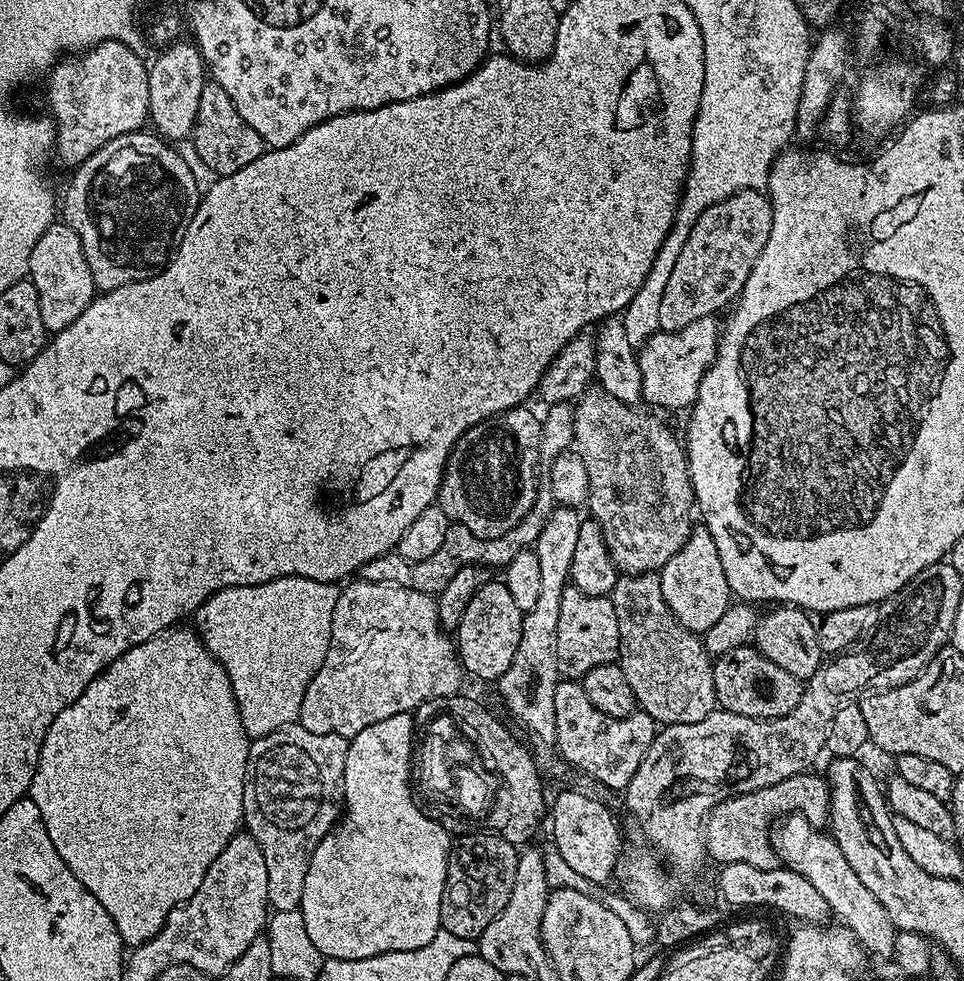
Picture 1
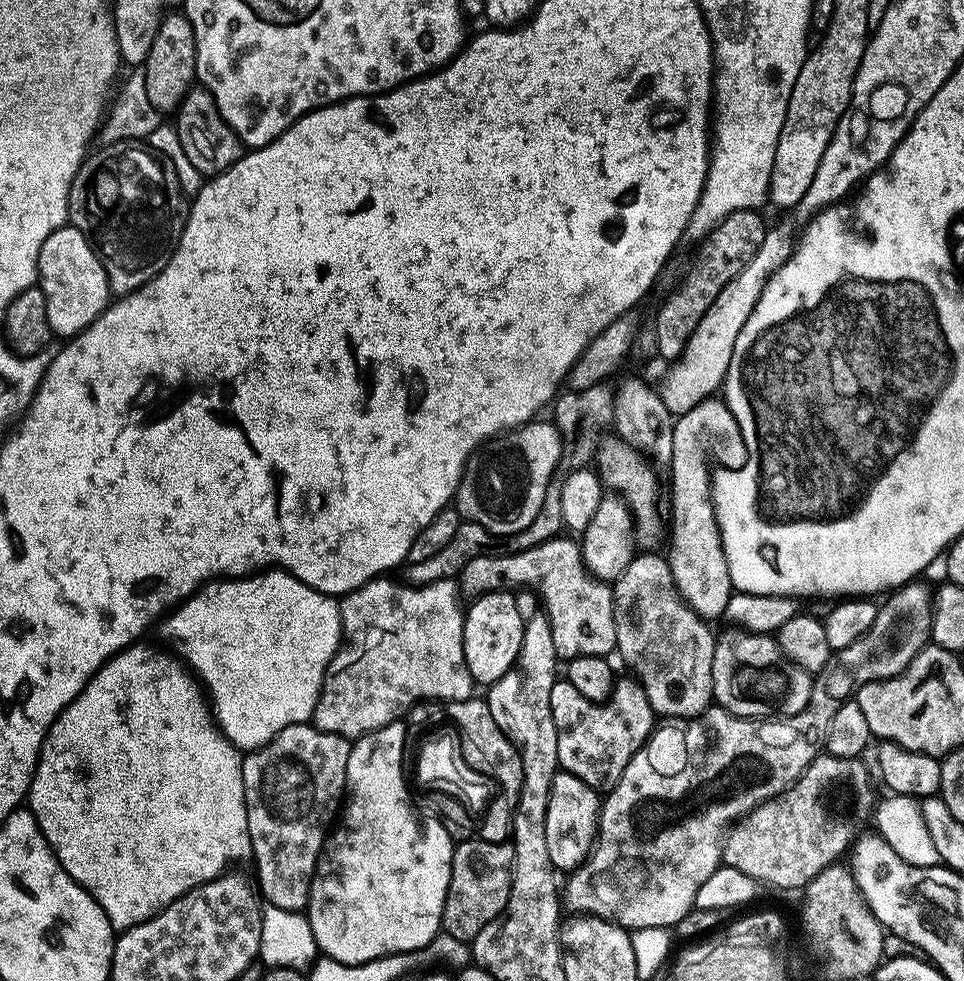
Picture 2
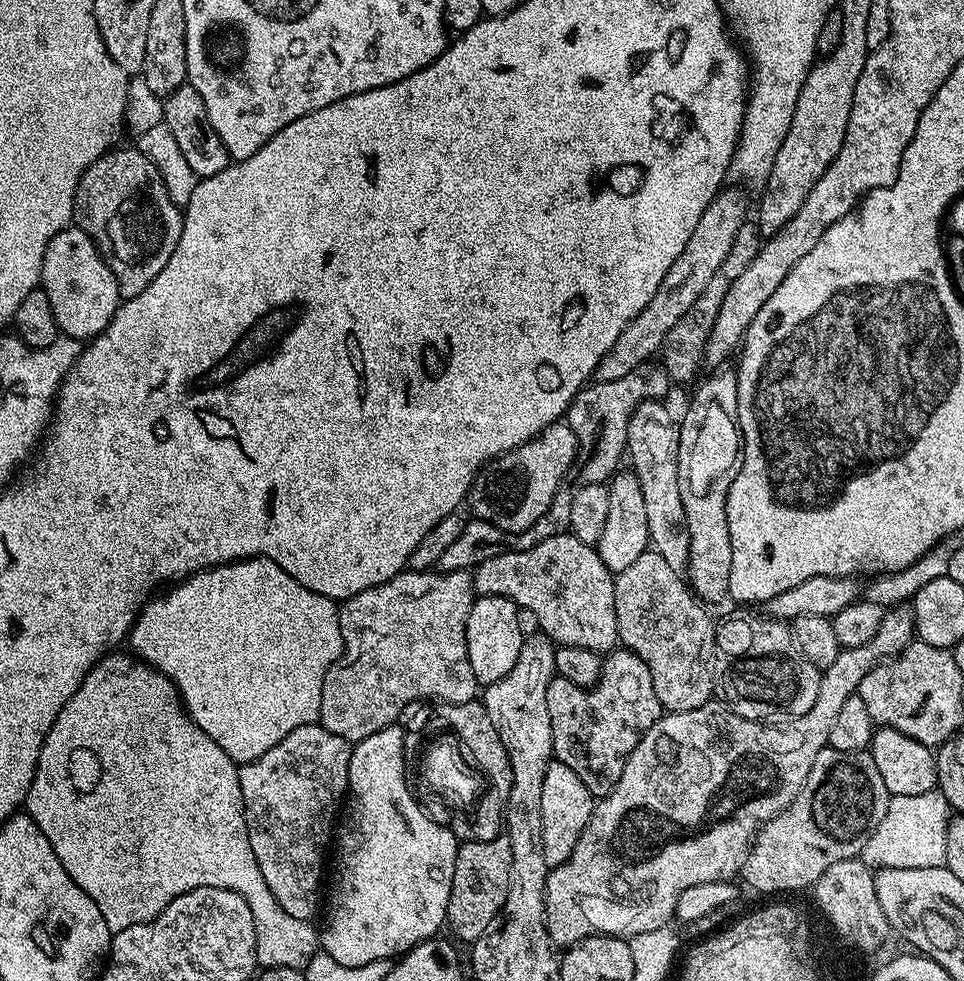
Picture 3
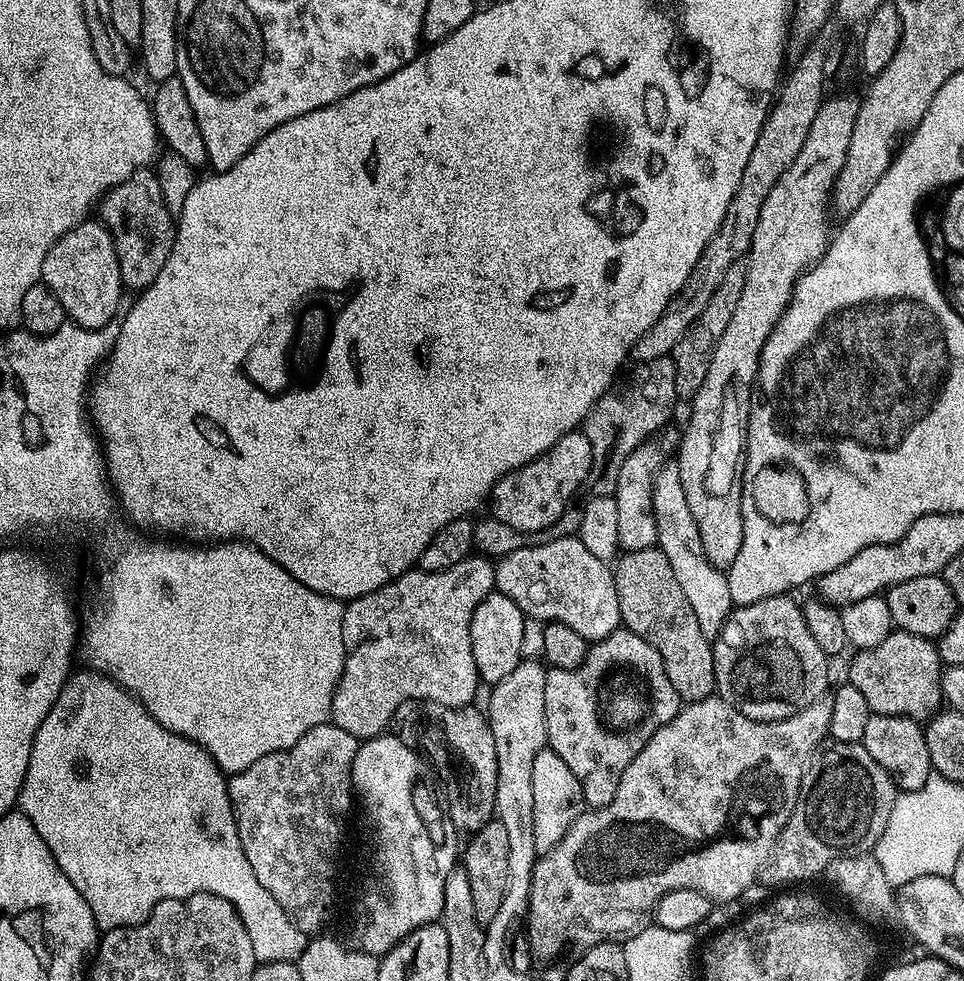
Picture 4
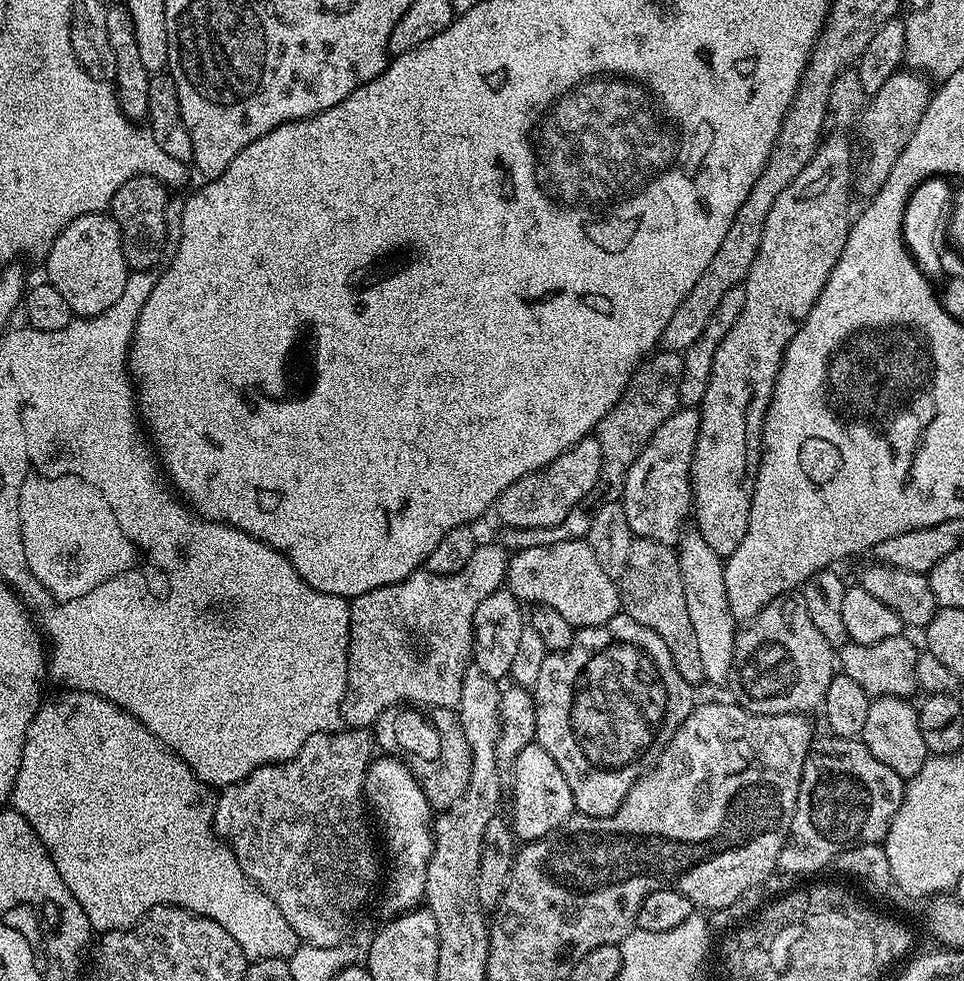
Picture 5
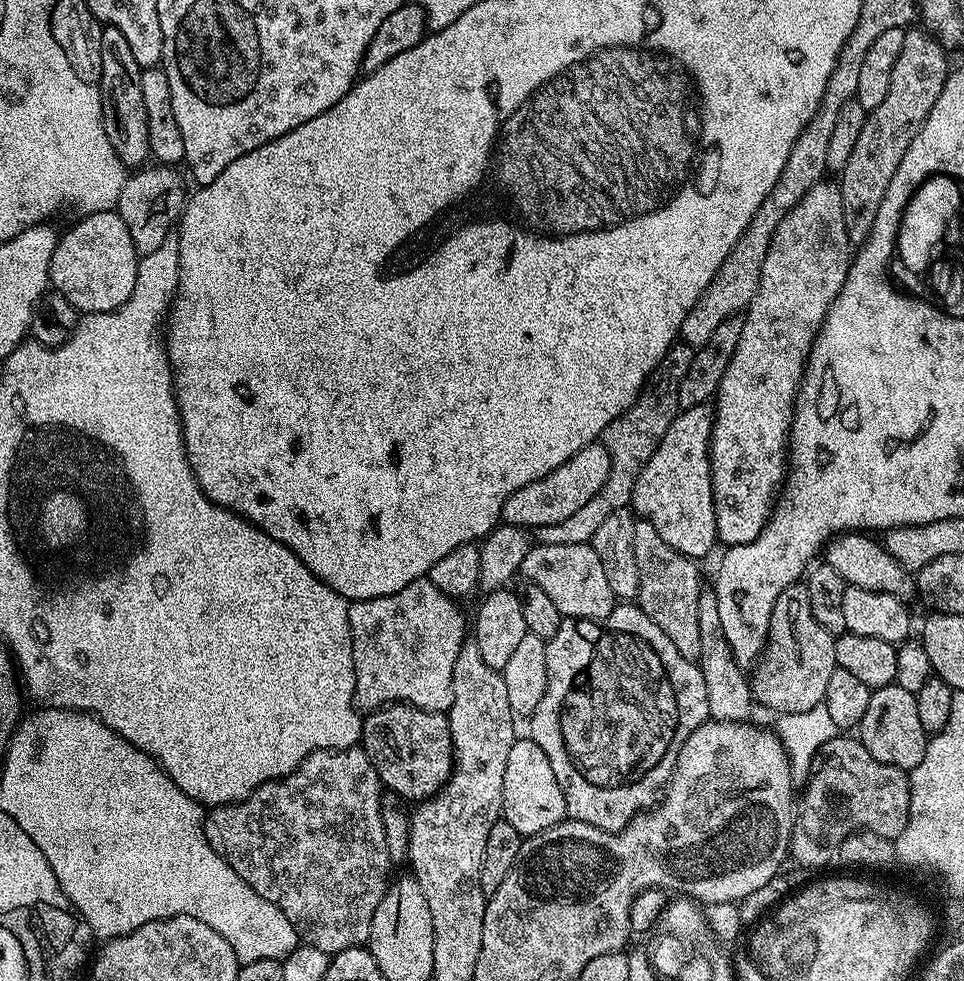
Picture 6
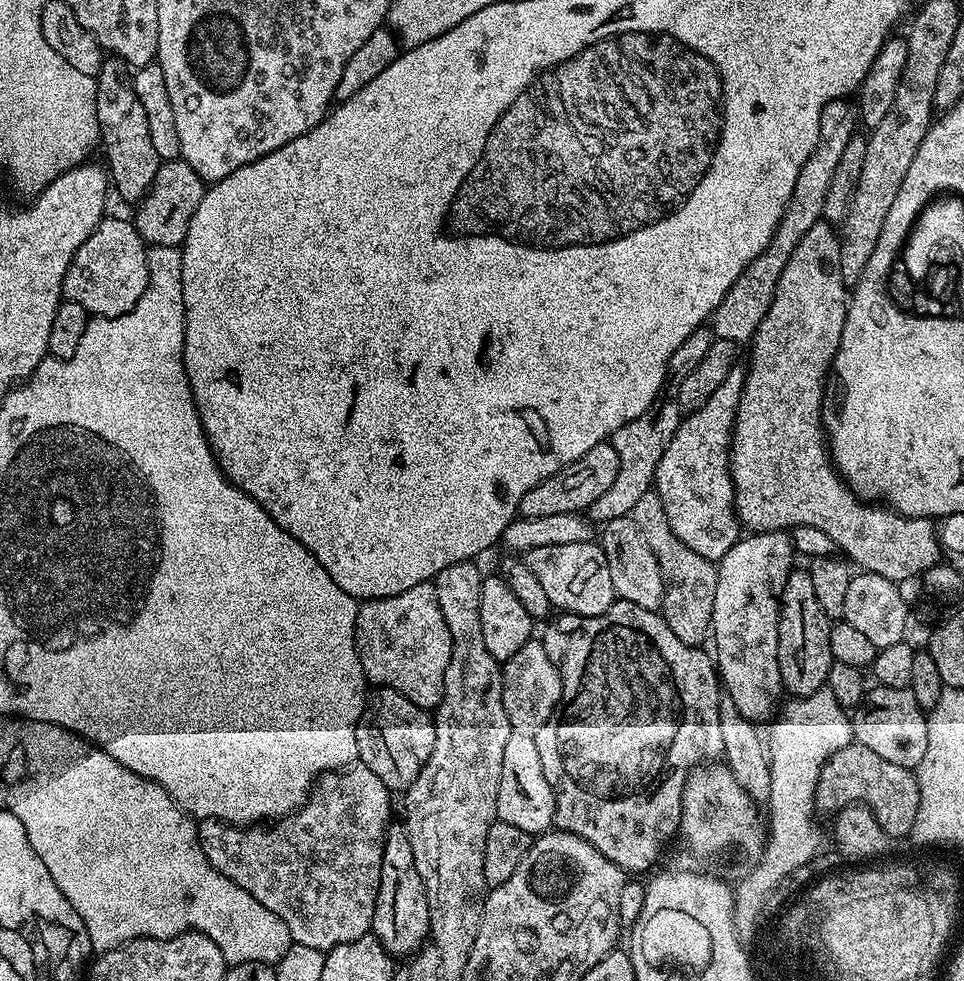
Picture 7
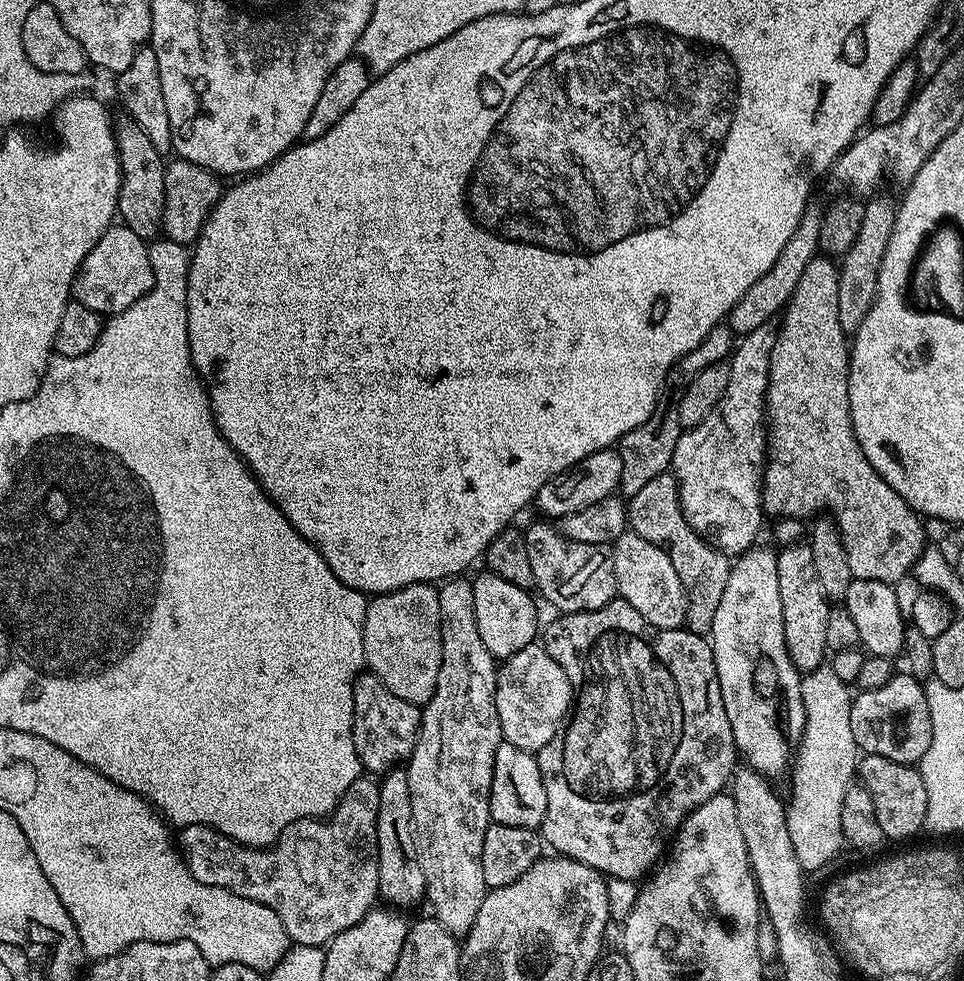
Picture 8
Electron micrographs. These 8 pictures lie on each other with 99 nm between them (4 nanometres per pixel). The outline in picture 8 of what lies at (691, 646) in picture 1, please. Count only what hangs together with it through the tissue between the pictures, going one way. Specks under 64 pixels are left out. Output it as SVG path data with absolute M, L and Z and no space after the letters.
M671 471L658 474L658 478L650 478L650 482L638 494L634 494L627 501L628 521L627 527L633 532L637 532L642 538L646 538L650 542L654 542L659 548L668 550L670 562L674 562L674 570L678 570L678 578L682 578L682 586L688 592L688 609L686 610L686 618L684 619L688 631L707 637L714 626L714 614L718 611L718 602L722 602L722 594L726 590L726 582L730 582L730 570L732 564L729 557L724 553L713 548L708 541L695 532L690 526L690 522L686 522L684 511L680 505L680 491L676 485L676 478Z

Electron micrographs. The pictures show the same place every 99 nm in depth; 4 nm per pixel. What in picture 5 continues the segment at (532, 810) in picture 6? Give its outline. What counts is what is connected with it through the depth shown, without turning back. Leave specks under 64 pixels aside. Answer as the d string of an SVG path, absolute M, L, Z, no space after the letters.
M535 742L526 746L522 754L511 765L512 771L512 816L510 823L517 841L541 840L552 832L557 832L576 812L574 794L570 792L570 782L558 770L558 762L542 750Z

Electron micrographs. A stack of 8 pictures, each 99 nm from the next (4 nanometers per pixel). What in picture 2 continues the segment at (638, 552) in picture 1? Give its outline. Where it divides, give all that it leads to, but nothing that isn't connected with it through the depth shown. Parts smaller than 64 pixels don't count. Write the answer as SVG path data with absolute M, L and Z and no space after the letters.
M609 434L604 441L602 440L595 445L596 464L594 463L600 483L609 493L618 496L630 513L635 543L639 547L641 544L644 547L641 549L644 550L655 549L652 547L660 540L660 484L656 481L655 470L648 465L649 457L615 434Z

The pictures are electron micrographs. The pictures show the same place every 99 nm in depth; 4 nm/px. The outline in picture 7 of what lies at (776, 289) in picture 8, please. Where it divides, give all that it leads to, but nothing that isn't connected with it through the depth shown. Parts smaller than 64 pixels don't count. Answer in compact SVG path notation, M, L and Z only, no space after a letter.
M847 99L831 100L822 110L820 119L820 140L814 146L810 158L806 158L806 166L798 174L798 182L794 186L794 194L788 203L788 209L772 235L768 249L736 279L734 286L722 298L722 302L714 309L710 317L712 335L718 340L732 340L737 346L751 341L758 330L762 318L766 318L766 310L774 302L774 290L778 286L778 278L782 278L782 270L786 270L786 262L790 262L790 254L802 242L802 238L810 230L810 226L821 223L824 215L826 192L830 190L830 182L834 179L834 170L838 170L838 162L842 158L842 150L846 150L846 142L858 132L858 112L848 105Z

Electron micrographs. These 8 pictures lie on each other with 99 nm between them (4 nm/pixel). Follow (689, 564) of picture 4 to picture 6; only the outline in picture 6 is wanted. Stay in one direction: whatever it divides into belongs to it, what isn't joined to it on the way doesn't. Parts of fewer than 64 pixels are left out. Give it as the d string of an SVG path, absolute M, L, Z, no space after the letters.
M701 591L698 598L698 634L702 634L702 648L698 661L702 670L702 678L706 678L706 698L708 714L713 720L735 720L748 722L753 719L752 685L743 676L742 666L734 658L730 650L730 642L726 642L726 634L722 632L722 621L718 618L718 598L715 591Z

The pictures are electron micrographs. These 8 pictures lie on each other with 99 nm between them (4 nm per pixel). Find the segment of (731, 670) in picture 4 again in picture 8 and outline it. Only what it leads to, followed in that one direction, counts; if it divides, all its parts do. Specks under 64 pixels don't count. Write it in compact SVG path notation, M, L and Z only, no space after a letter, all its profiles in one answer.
M807 543L781 547L776 552L776 561L778 594L782 594L786 650L797 670L807 674L821 667L826 660L826 618L830 607L828 595L822 590L822 582L818 582L818 574L814 571L814 554Z

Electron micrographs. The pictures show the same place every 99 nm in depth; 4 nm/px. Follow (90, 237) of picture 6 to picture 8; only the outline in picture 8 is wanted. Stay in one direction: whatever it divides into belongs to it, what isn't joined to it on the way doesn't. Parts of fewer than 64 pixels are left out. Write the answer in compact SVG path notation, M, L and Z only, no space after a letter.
M123 226L107 228L98 242L86 254L82 266L72 282L75 303L99 312L101 317L111 318L124 312L134 302L142 299L152 289L154 270L148 253L148 244L134 230Z

